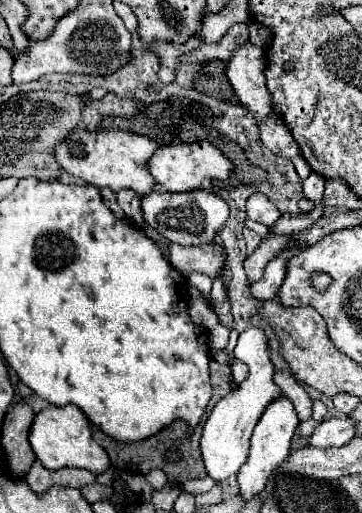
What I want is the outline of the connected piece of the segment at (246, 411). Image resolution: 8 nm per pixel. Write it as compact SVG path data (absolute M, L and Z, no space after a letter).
M252 325L246 327L238 337L238 345L234 349L234 355L236 355L236 359L240 359L248 365L248 369L250 369L248 377L242 383L238 383L224 399L220 399L214 405L212 413L208 415L208 421L204 423L204 431L202 431L202 439L200 439L204 465L206 465L208 475L214 481L222 481L222 479L238 473L238 469L246 463L250 435L252 435L252 429L256 427L260 415L274 399L284 395L282 389L274 383L276 367L270 361L268 337L266 337L264 329L252 327Z

